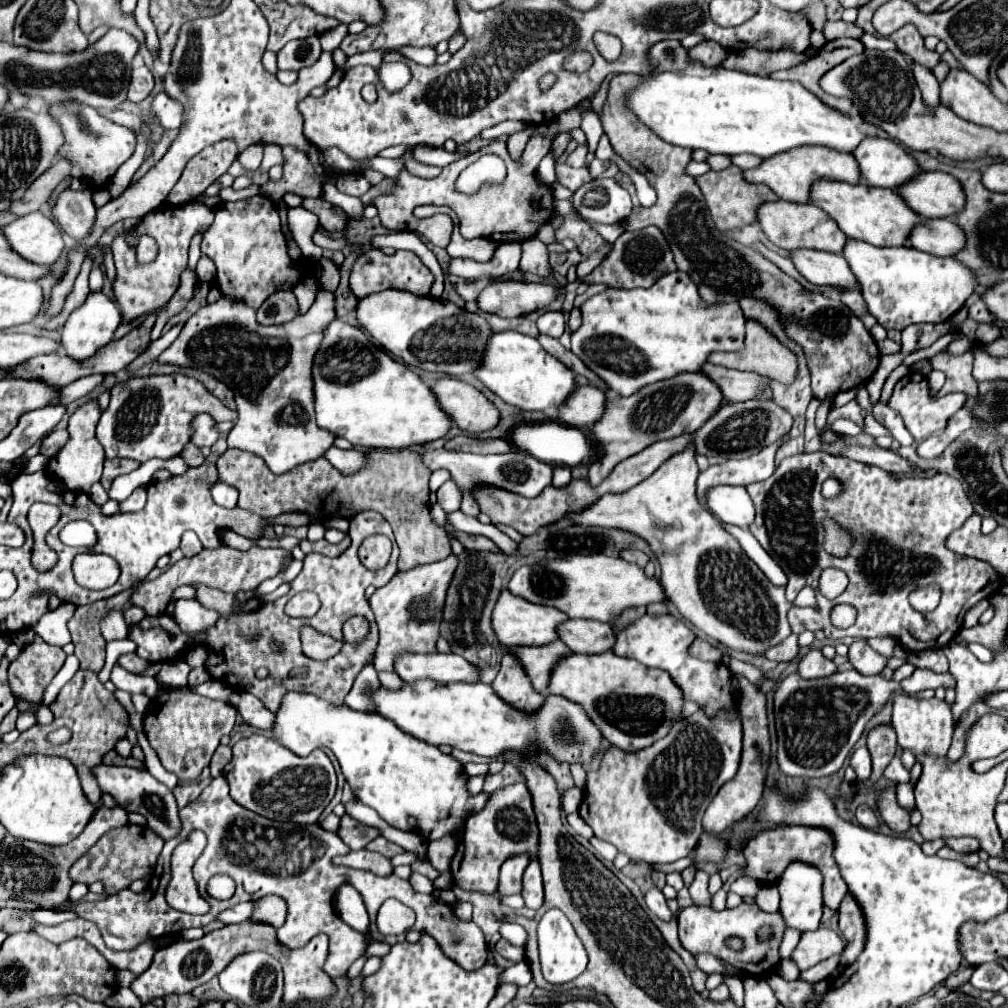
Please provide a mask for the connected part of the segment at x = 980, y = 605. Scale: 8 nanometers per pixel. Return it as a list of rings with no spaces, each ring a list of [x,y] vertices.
[[[984,599],[976,603],[970,611],[966,611],[966,615],[964,615],[964,627],[974,627],[978,623],[978,617],[988,609],[988,601]]]

